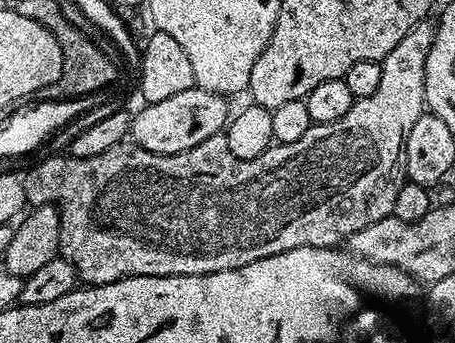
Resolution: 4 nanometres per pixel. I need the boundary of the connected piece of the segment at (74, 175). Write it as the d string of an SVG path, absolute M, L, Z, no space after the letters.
M426 20L415 24L395 48L391 48L388 56L381 59L383 80L379 80L379 88L366 98L354 101L352 108L339 116L331 124L314 124L310 126L299 140L294 142L279 142L269 147L255 160L239 160L231 156L231 148L227 148L224 133L207 136L203 144L195 144L195 148L187 148L187 152L178 154L156 154L147 152L143 147L126 140L115 144L115 148L107 148L107 152L99 152L99 156L86 158L45 158L29 175L24 175L25 196L33 204L55 204L61 212L61 231L59 232L59 254L66 258L77 270L77 277L82 283L91 286L102 286L118 282L121 278L134 278L135 276L199 276L200 274L214 274L231 268L243 268L243 264L251 264L255 260L263 260L267 256L275 256L279 252L287 252L291 248L304 246L331 246L340 247L359 228L367 228L367 224L375 224L375 220L390 217L395 208L395 196L399 188L407 180L405 176L405 145L407 135L415 120L426 113L425 104L425 61L427 52L431 52L433 43L432 21Z

